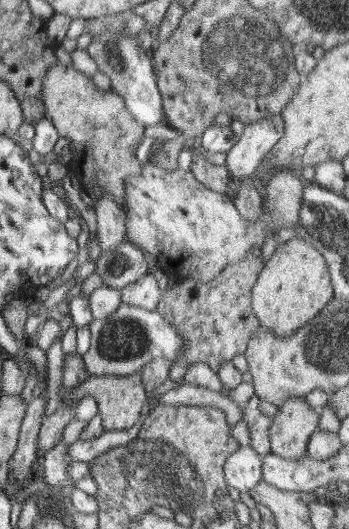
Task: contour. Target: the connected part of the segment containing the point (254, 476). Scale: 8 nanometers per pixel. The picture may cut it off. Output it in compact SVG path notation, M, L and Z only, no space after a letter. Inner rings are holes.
M239 446L224 463L226 483L241 493L249 493L262 479L262 455L251 446Z

